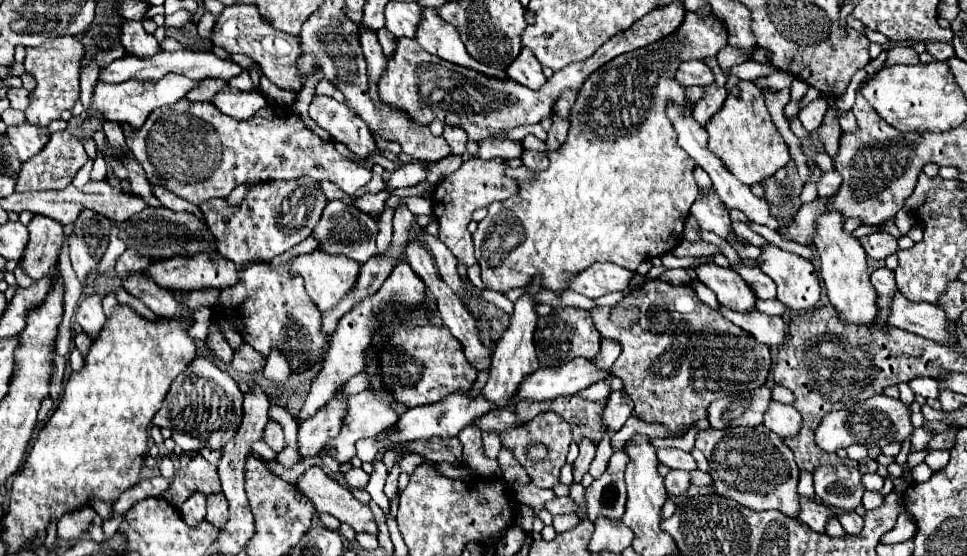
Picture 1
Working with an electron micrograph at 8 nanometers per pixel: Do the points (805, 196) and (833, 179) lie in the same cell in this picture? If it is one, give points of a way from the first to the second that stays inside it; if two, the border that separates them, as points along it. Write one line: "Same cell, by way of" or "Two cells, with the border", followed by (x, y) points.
Two cells, with the border (819, 197), (817, 184), (819, 183), (820, 178), (823, 176), (824, 173)

